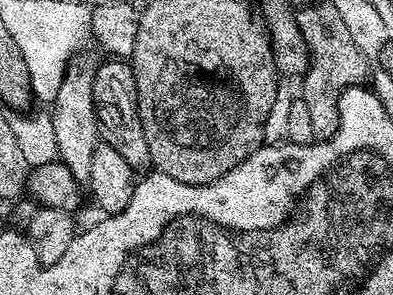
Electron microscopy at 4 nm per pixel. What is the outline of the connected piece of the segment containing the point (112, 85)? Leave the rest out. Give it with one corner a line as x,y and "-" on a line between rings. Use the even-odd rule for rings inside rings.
109,57
104,61
106,63
98,66
93,73
97,134
107,145
111,145
111,149
123,156
134,172
144,172
151,164
151,149
147,145
147,137
143,137
141,118
137,115
132,66
121,57

